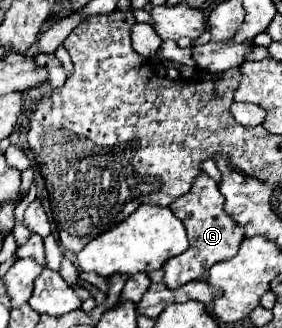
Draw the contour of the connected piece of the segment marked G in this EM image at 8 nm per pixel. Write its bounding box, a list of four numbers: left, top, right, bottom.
[164,174,244,290]

